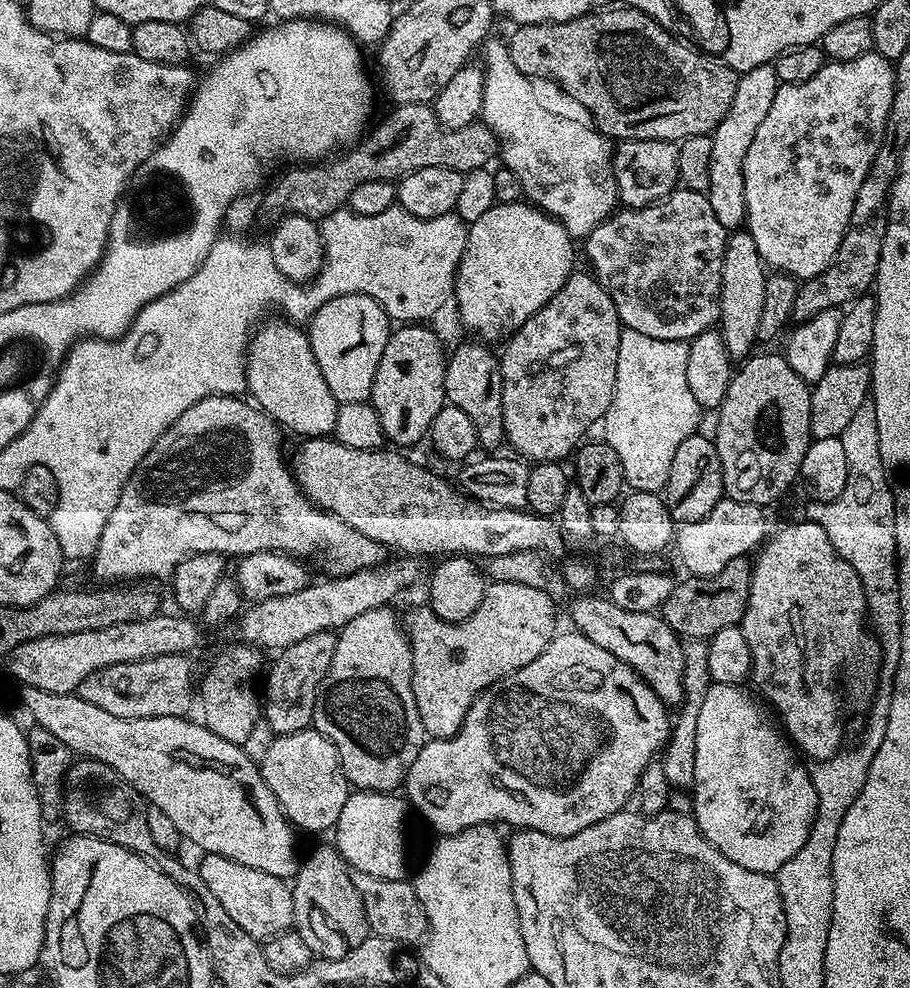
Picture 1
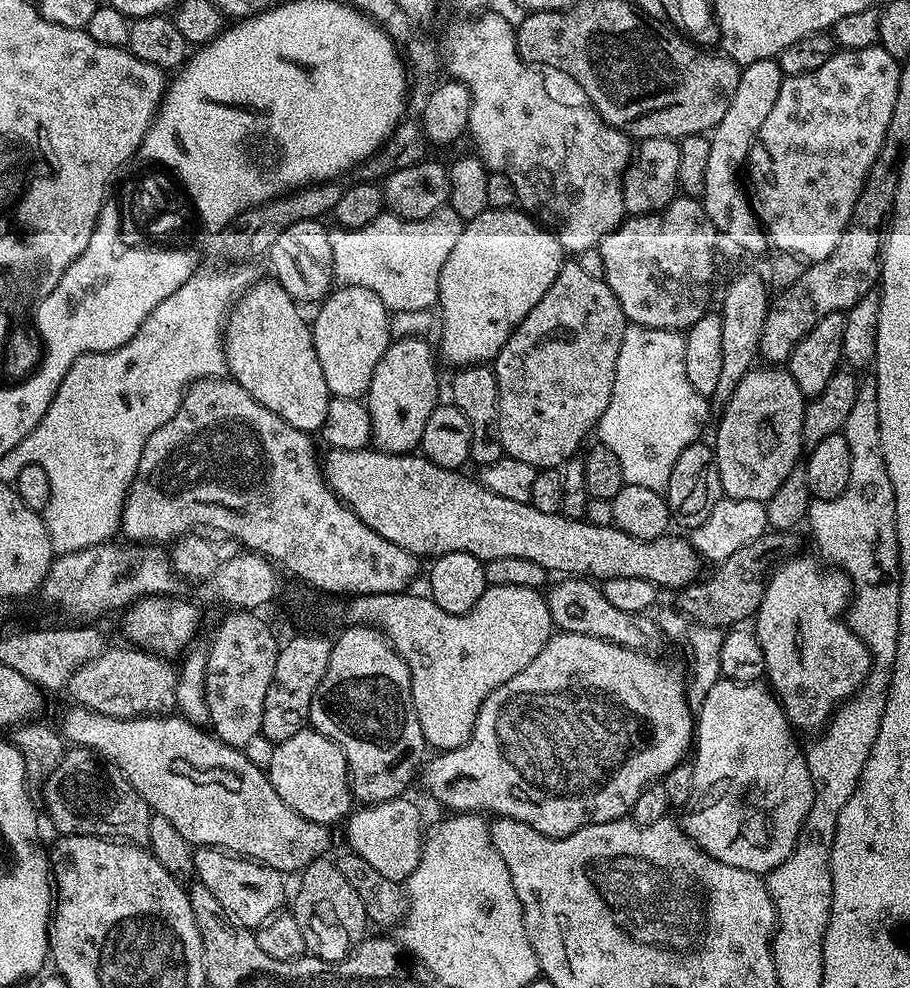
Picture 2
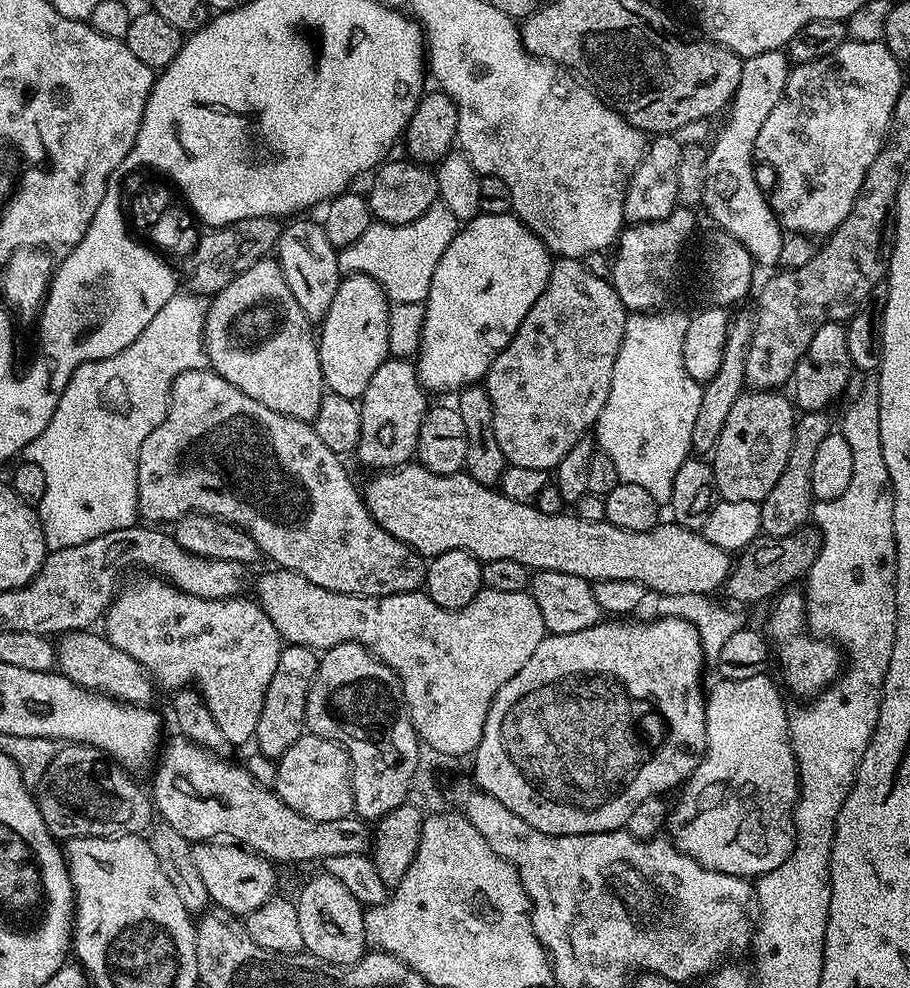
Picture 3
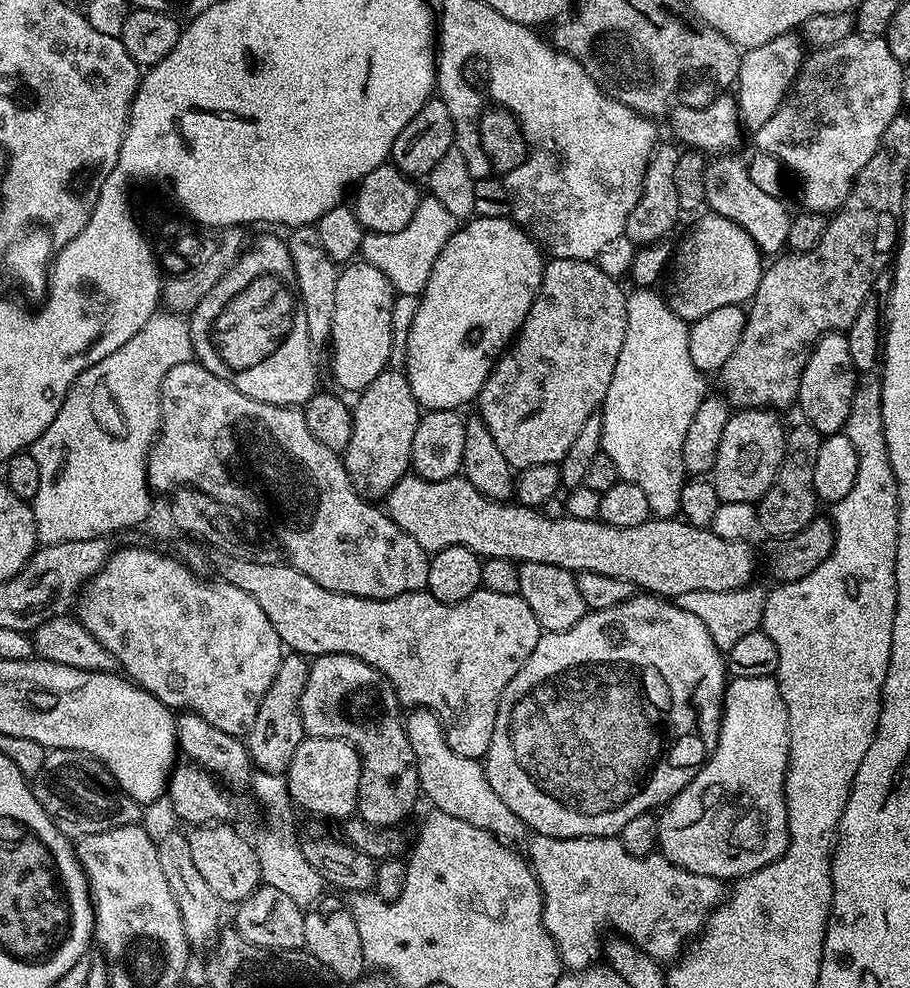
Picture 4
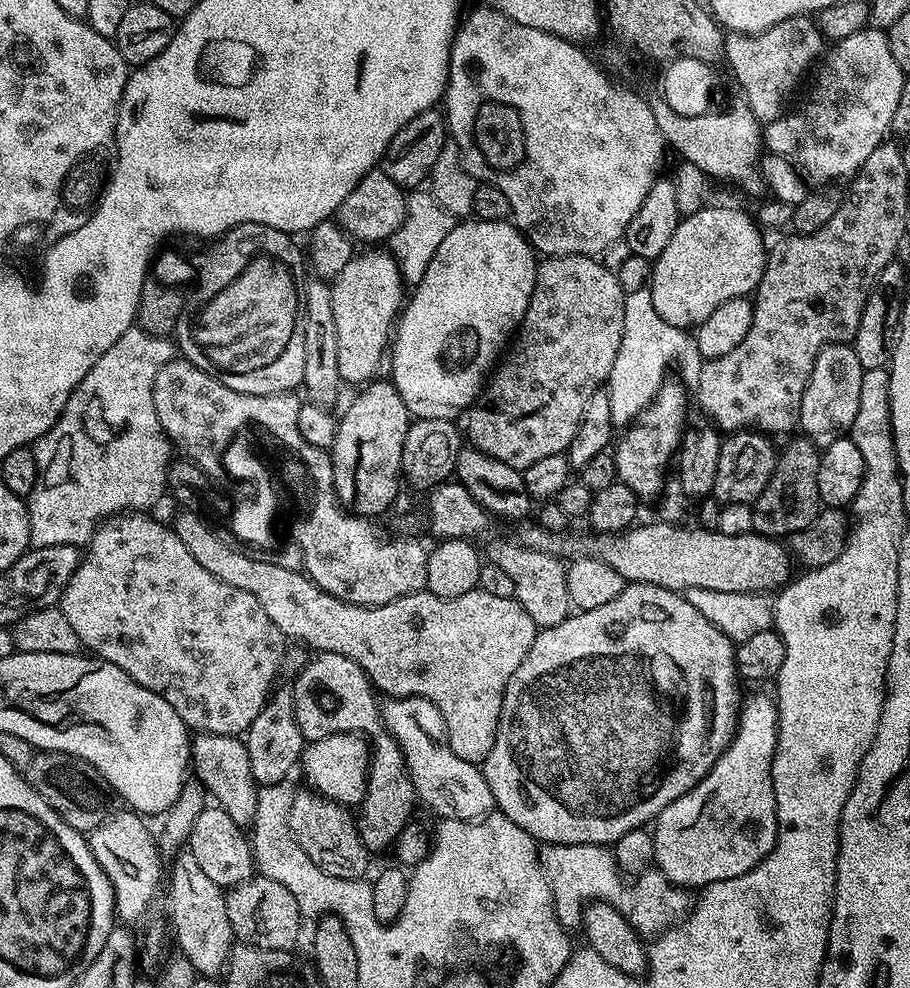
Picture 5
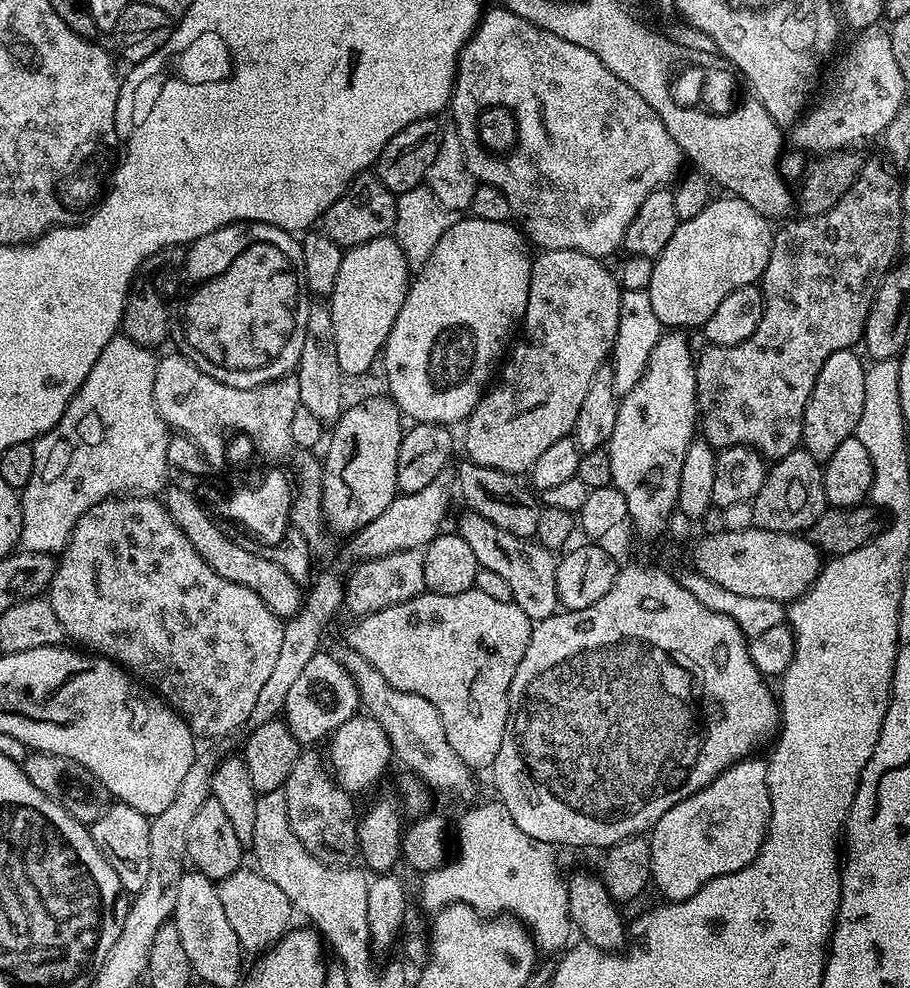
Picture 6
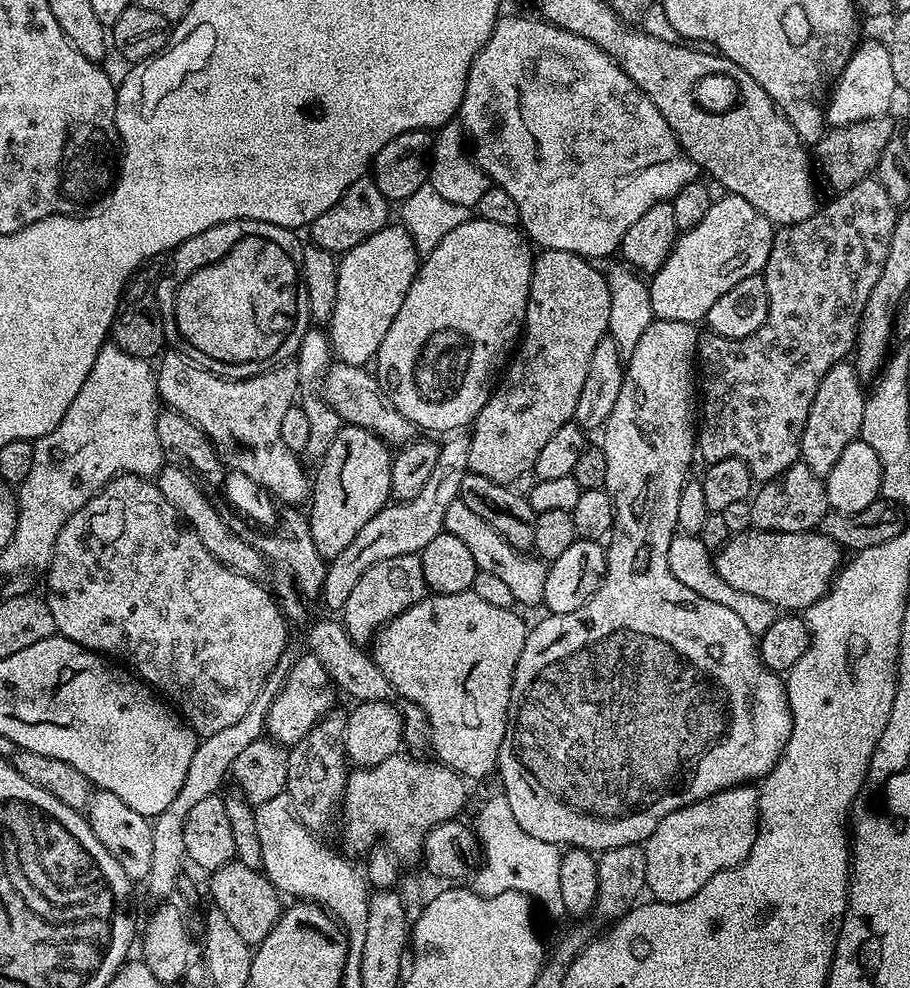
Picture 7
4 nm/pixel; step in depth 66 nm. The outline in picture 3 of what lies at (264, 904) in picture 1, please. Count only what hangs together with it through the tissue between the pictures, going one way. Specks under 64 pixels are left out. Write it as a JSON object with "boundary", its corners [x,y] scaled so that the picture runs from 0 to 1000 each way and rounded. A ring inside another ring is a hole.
{"boundary":[[[215,852],[211,854],[211,860],[219,888],[226,897],[230,912],[236,918],[247,919],[258,927],[271,929],[279,921],[284,921],[284,917],[298,911],[304,902],[300,871],[285,862],[258,852]]]}

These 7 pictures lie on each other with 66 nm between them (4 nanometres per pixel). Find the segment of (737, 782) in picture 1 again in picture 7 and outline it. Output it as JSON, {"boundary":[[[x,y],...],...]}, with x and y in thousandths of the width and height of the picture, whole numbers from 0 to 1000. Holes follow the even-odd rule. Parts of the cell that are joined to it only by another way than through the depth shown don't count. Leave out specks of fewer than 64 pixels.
{"boundary":[[[825,793],[795,798],[780,808],[732,824],[732,828],[723,832],[721,839],[705,855],[709,866],[709,896],[712,903],[716,902],[715,910],[726,915],[744,915],[754,913],[754,909],[763,909],[763,905],[767,905],[767,901],[771,901],[771,897],[776,897],[776,893],[785,889],[785,885],[799,879],[810,879],[821,868],[834,836],[835,804]]]}

